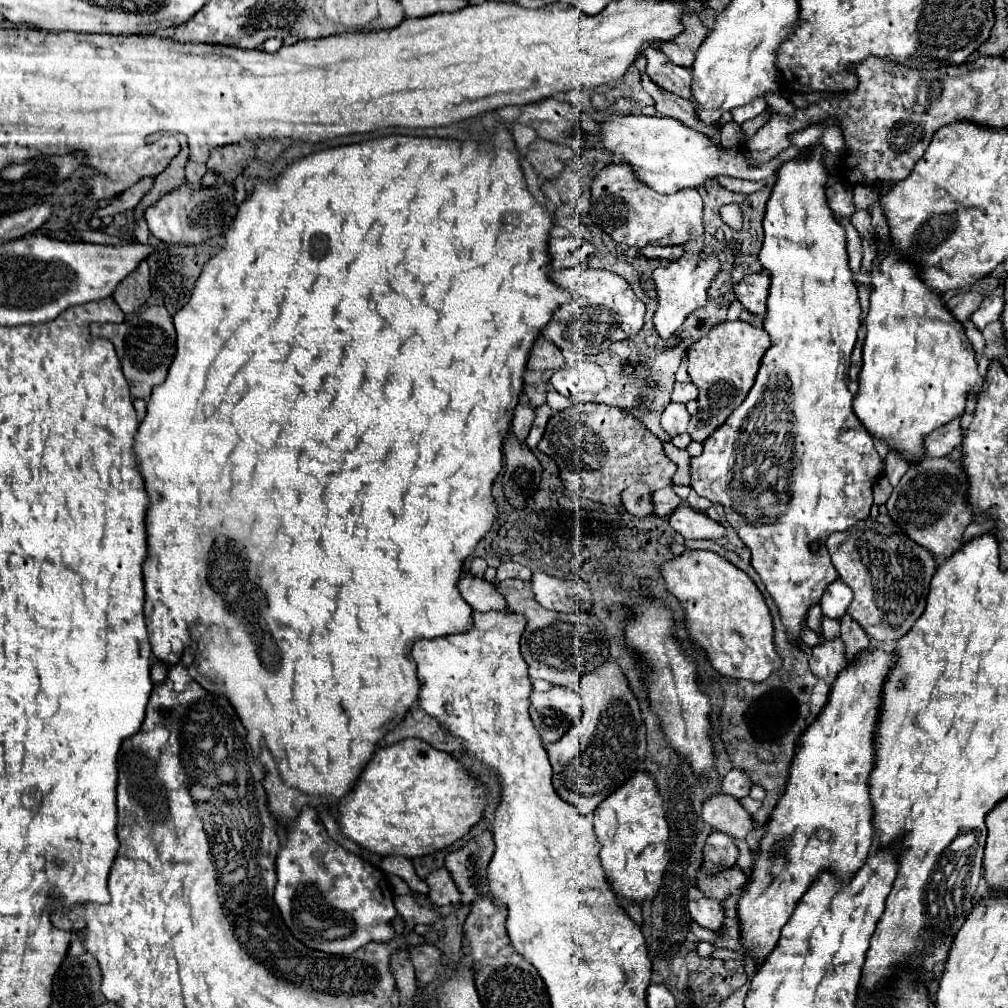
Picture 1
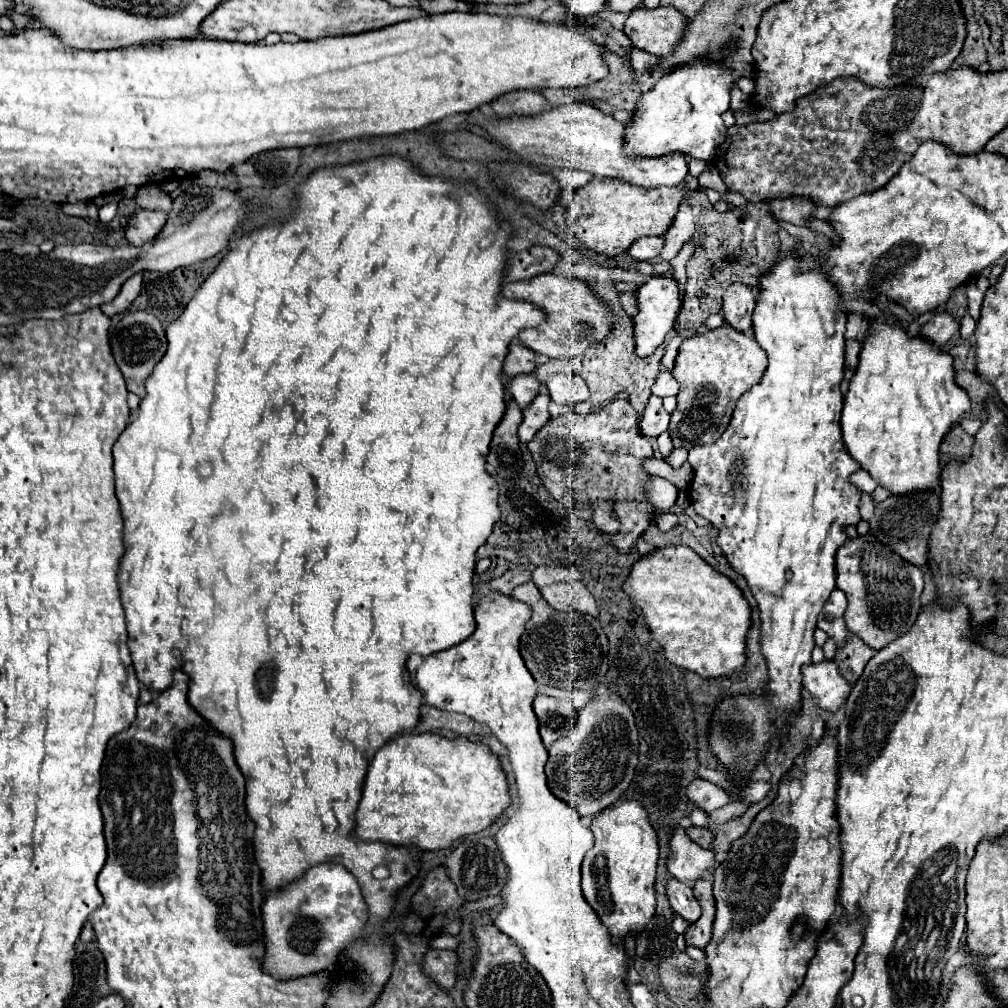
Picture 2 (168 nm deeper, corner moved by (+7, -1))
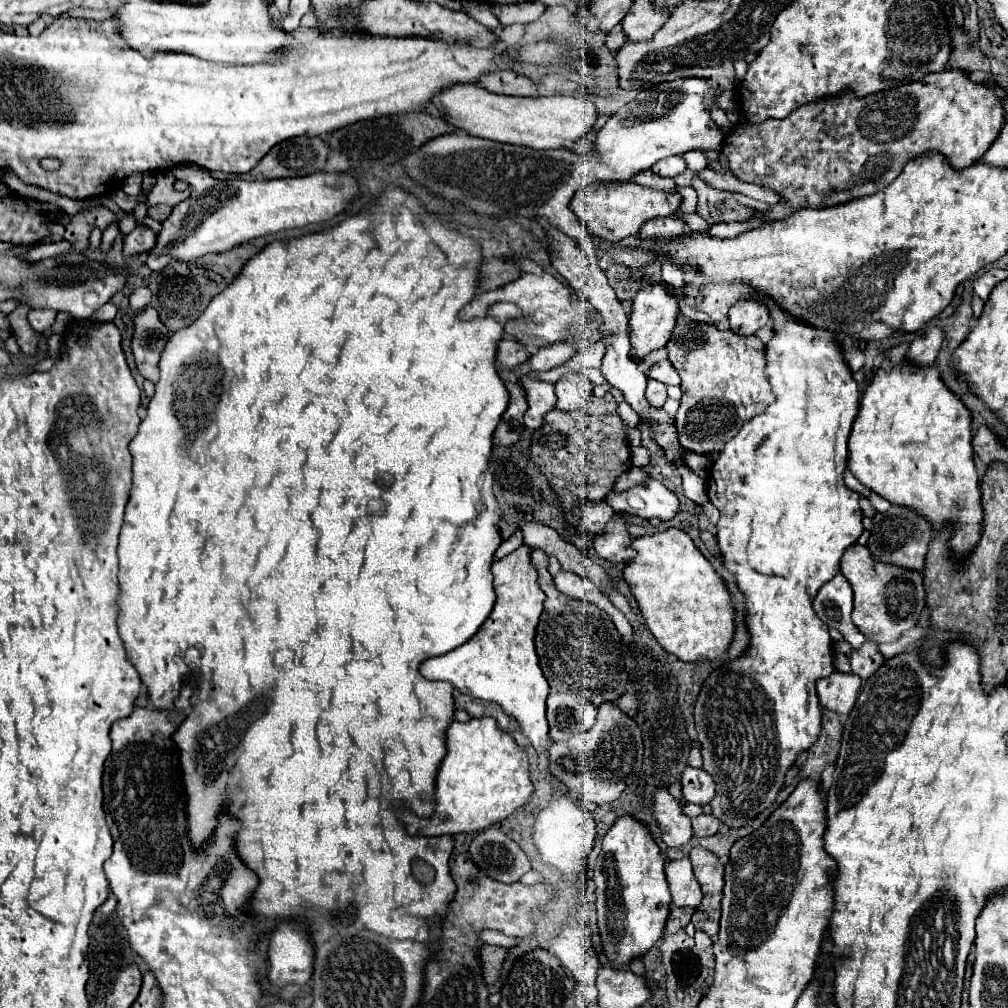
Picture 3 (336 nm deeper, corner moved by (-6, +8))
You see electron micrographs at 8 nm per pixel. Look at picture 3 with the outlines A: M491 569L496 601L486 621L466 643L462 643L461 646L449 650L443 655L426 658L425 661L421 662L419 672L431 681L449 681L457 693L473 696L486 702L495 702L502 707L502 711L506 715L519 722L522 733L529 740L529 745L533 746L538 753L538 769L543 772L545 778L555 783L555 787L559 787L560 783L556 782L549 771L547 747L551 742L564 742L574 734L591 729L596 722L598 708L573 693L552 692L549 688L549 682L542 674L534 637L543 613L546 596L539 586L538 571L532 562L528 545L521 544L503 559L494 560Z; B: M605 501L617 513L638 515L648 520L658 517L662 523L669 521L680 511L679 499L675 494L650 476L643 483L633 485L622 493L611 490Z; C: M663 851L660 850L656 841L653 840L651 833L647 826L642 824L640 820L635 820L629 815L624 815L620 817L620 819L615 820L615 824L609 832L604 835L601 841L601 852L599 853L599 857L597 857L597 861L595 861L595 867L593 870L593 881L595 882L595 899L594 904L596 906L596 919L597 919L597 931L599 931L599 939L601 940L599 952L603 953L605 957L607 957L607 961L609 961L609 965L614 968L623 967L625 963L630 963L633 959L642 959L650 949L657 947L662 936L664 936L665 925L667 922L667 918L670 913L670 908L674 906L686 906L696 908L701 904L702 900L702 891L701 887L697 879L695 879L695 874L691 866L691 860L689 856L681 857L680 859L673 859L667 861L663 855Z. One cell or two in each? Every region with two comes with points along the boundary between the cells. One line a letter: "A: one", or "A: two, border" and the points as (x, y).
A: two, border (551, 691), (545, 700), (547, 734), (551, 741)
B: one
C: two, border (667, 861), (663, 869), (673, 904)

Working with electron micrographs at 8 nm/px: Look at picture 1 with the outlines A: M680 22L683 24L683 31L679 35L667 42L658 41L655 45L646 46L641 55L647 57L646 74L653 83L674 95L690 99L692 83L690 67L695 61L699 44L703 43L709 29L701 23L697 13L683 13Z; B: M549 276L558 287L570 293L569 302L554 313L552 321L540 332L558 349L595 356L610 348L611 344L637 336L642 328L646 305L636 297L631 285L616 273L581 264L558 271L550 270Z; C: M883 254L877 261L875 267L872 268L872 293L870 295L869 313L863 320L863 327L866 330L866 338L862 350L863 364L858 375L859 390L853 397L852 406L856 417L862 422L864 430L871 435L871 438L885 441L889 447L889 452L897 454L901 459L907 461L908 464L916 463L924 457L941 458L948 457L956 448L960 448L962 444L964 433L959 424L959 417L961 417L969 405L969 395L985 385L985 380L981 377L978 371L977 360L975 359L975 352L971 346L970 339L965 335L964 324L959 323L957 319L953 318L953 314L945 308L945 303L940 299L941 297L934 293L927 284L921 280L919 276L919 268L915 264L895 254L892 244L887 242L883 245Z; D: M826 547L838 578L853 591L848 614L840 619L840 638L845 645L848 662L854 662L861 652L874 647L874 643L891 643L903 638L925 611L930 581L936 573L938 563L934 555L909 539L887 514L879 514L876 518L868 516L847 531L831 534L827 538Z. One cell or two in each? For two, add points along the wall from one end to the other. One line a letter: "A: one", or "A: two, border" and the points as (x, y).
A: two, border (655, 44), (673, 62), (689, 70)
B: one
C: two, border (958, 418), (955, 417), (932, 430), (923, 439), (926, 455)
D: two, border (848, 613), (861, 628), (873, 643)

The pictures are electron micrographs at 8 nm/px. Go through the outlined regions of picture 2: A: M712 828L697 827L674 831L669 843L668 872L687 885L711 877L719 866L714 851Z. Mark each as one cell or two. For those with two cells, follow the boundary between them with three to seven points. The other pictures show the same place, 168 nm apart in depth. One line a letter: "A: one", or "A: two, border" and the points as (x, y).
A: two, border (686, 831), (685, 833), (693, 841), (710, 849)

